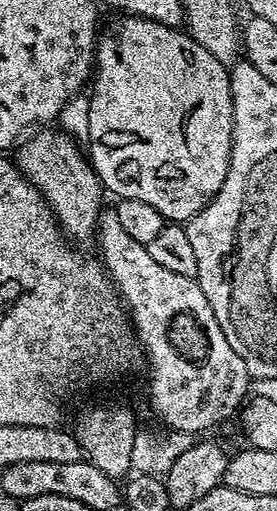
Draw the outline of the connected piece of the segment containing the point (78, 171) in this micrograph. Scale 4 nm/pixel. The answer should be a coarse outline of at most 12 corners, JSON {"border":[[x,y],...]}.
{"border":[[42,127],[16,164],[71,242],[95,236],[104,190],[66,133]]}

